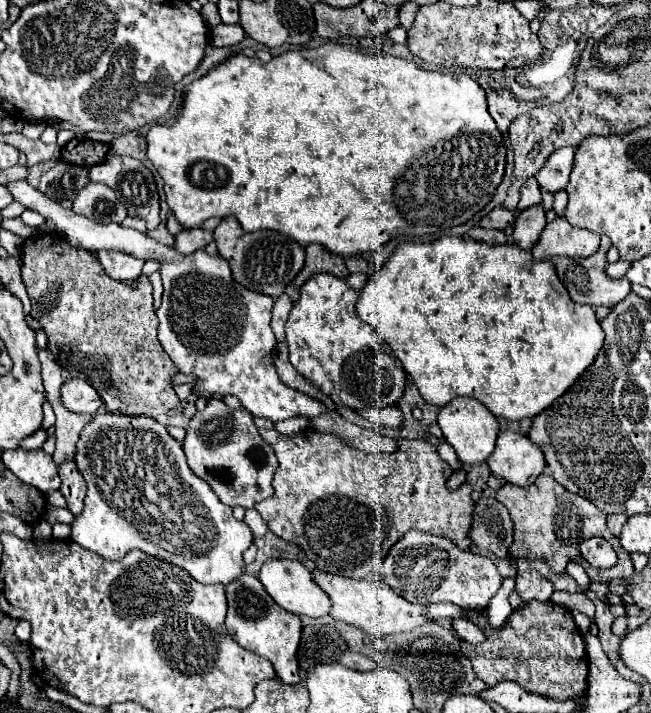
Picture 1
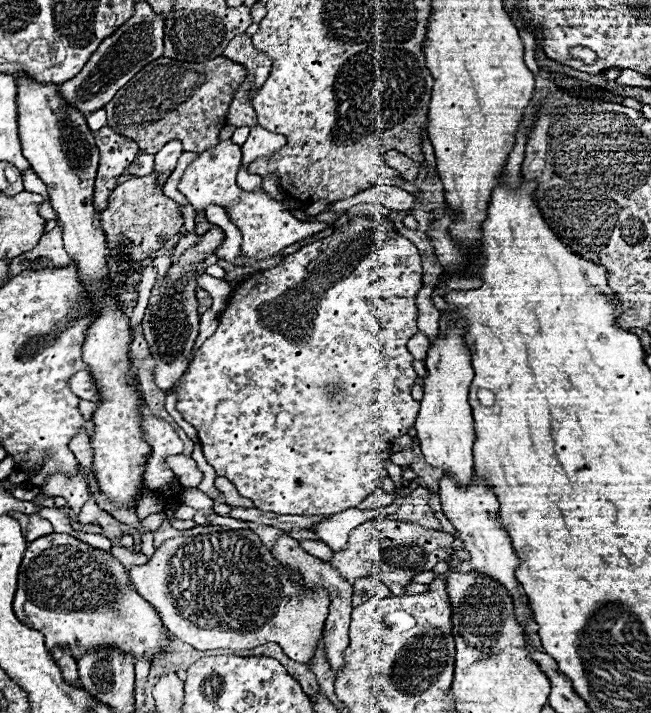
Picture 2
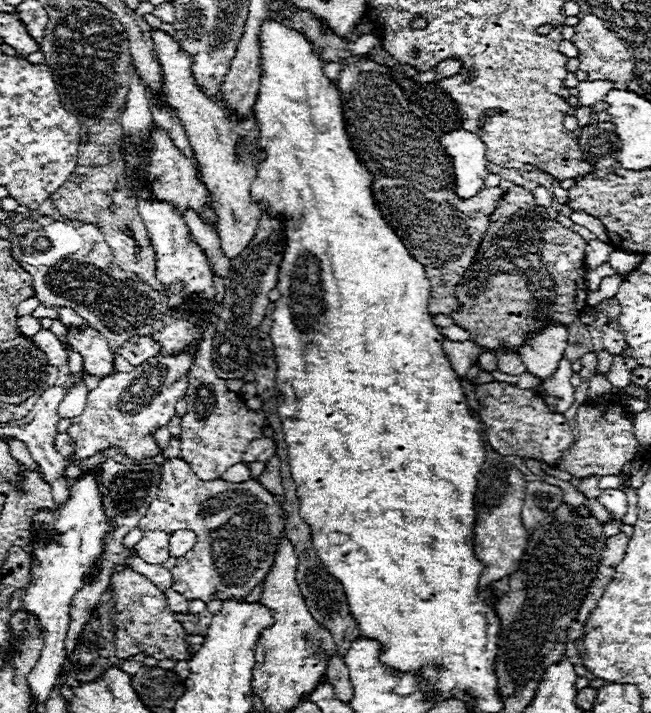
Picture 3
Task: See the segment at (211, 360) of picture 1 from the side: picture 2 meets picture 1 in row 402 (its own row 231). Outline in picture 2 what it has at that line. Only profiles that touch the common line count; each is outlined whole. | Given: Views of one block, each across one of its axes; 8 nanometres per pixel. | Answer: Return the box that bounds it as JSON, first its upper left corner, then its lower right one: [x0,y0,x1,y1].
[178,140,330,260]

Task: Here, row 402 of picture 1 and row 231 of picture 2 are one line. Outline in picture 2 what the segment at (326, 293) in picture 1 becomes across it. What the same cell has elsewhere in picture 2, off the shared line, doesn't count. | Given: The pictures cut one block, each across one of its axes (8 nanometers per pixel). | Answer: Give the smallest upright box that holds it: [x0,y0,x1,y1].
[174,218,422,516]

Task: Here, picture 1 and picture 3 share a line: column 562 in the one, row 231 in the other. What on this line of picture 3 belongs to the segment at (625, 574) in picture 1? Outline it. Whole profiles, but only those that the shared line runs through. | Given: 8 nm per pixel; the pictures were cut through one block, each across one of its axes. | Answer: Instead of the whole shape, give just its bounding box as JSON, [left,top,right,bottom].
[452,186,588,350]

